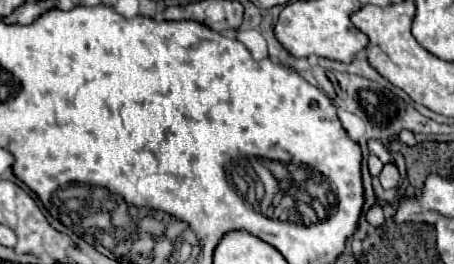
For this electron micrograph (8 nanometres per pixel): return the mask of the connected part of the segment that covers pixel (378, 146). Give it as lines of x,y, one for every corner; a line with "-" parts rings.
368,140
368,150
370,150
372,154
376,154
382,162
394,162
394,160
392,160
392,156
390,156
390,152
384,148
384,144
382,144
382,142

